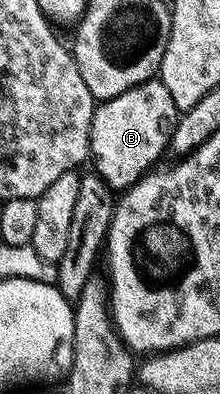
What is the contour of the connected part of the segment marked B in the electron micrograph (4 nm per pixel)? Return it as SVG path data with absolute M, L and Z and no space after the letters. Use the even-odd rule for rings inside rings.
M158 77L120 93L120 97L107 99L95 106L89 158L92 163L94 159L93 170L109 185L111 191L125 192L159 162L157 159L162 154L167 154L179 114L172 96Z

